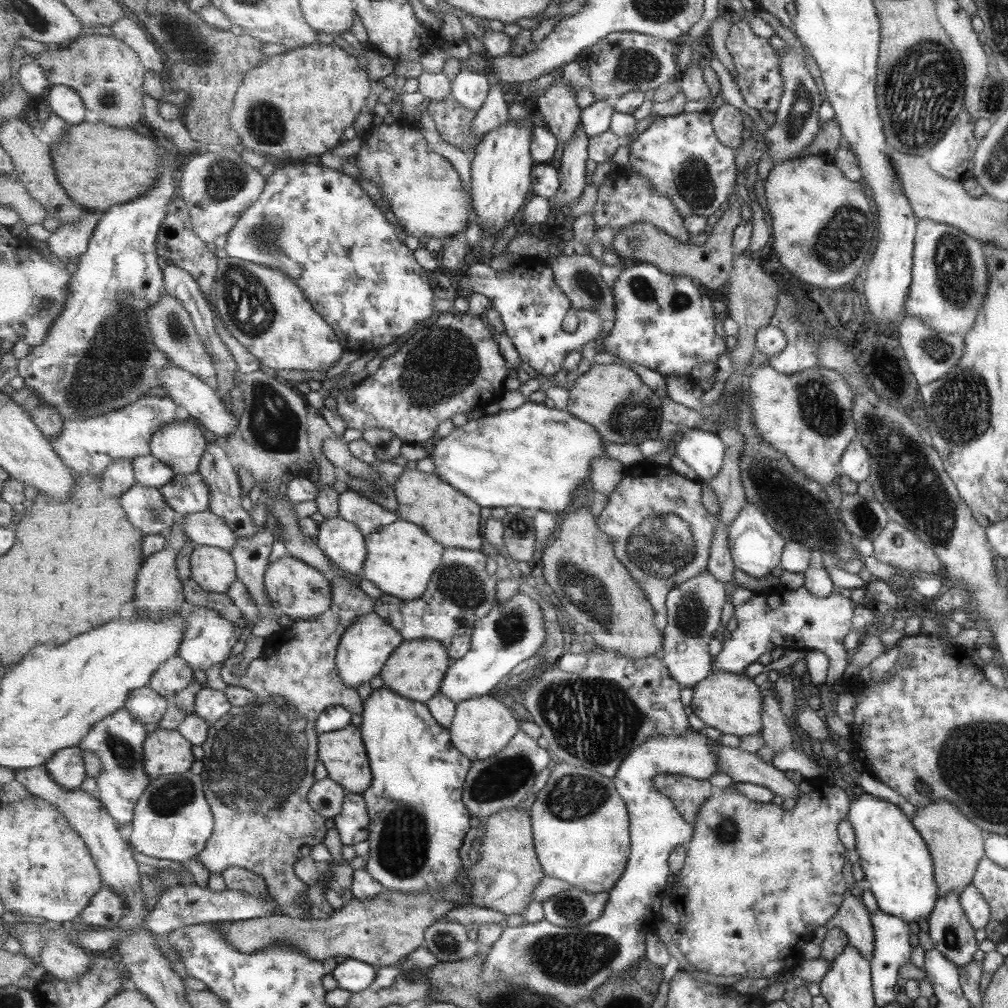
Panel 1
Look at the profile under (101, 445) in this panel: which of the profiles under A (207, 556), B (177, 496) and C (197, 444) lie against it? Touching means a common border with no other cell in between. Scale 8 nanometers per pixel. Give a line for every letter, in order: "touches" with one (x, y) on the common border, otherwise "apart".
A: apart
B: apart
C: touches (157, 431)

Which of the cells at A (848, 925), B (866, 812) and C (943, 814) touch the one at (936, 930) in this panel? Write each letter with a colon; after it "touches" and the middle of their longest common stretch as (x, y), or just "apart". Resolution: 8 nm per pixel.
A: apart
B: touches (932, 907)
C: touches (948, 891)

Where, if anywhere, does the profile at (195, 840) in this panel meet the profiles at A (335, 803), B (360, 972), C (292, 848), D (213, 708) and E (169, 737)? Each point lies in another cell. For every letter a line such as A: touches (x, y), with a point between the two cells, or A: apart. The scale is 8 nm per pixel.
A: apart
B: apart
C: touches (212, 814)
D: apart
E: touches (169, 774)

